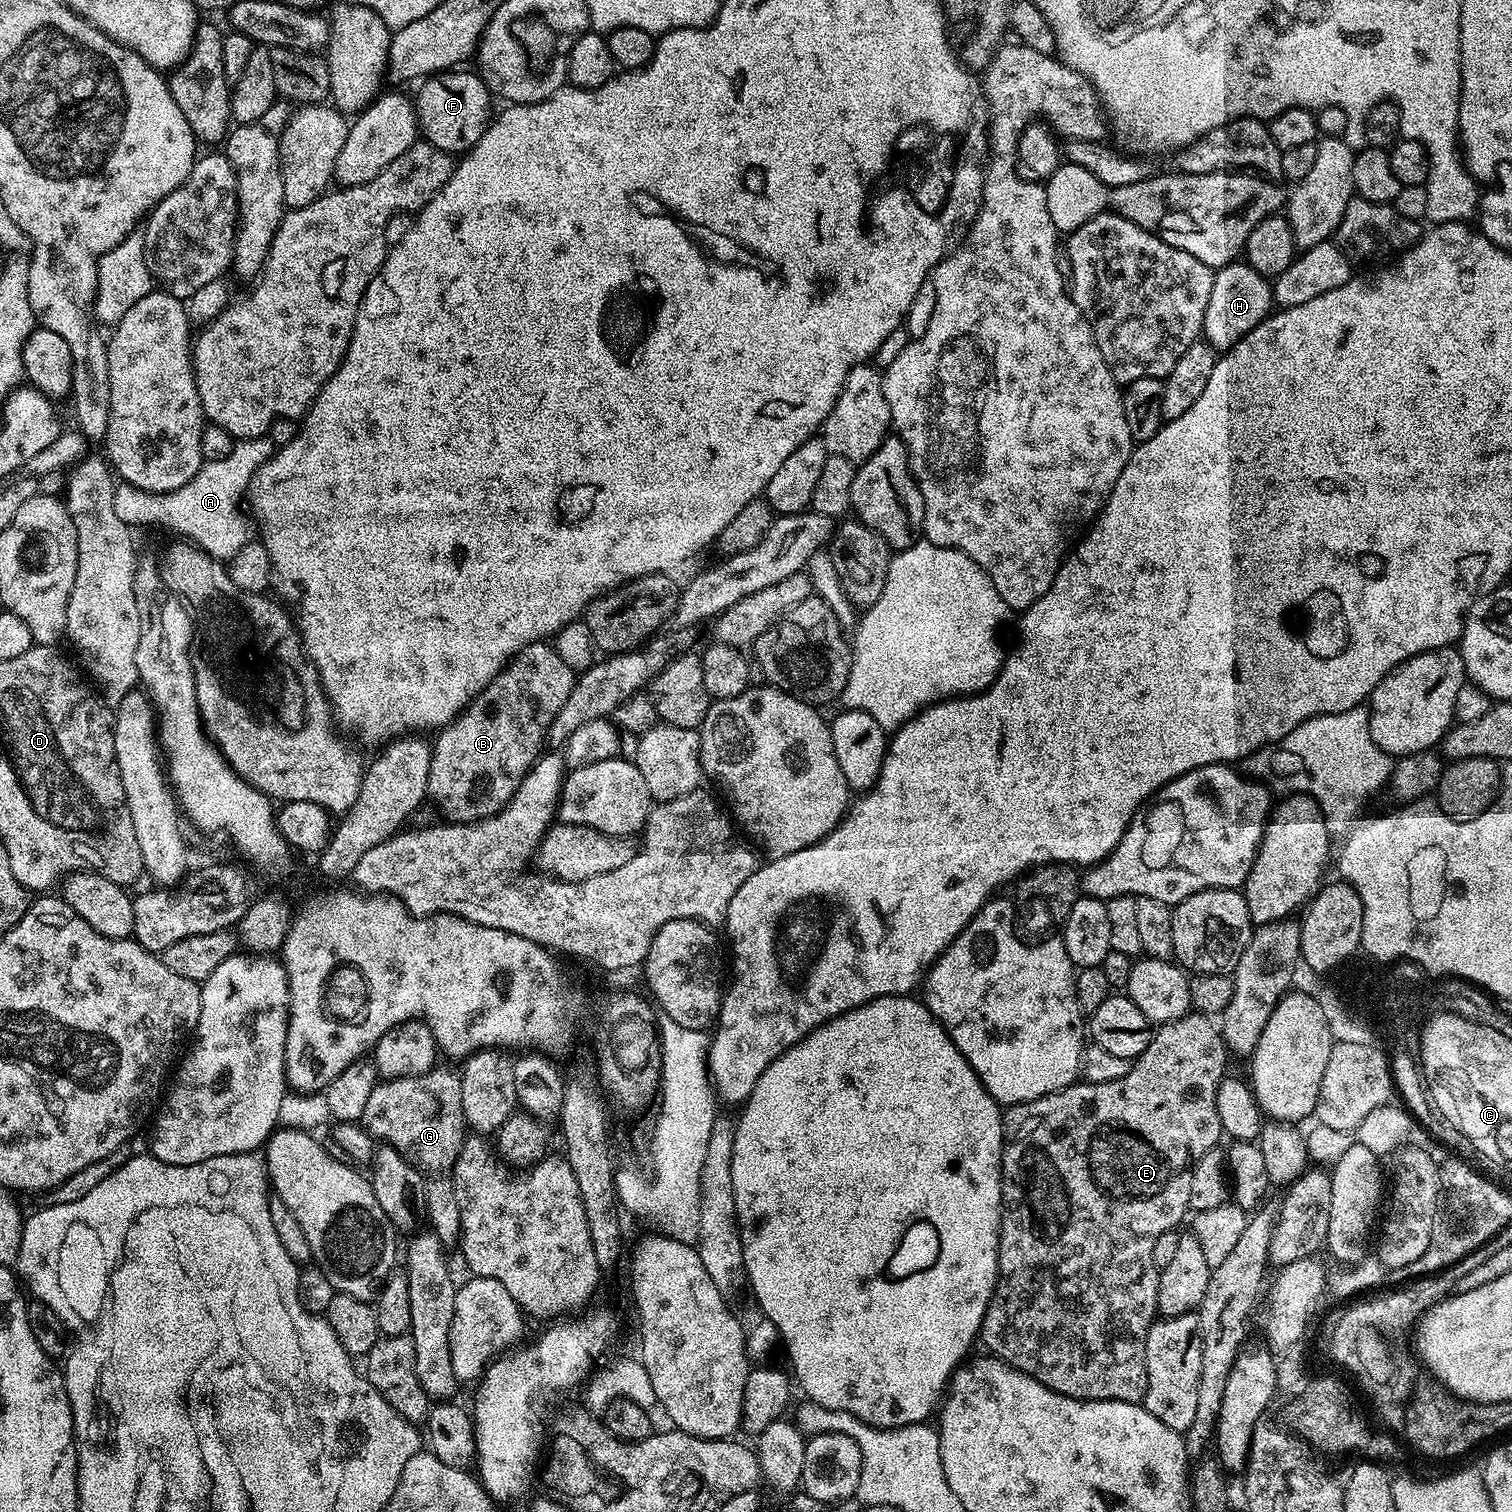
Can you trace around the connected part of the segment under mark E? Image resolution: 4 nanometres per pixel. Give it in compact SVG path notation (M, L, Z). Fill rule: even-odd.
M1195 1010L1189 1011L1188 1015L1170 1020L1166 1024L1159 1025L1153 1031L1152 1040L1146 1046L1146 1050L1141 1056L1136 1057L1134 1063L1129 1067L1128 1073L1120 1080L1114 1082L1102 1082L1101 1084L1090 1084L1087 1082L1077 1082L1068 1085L1067 1088L1061 1088L1059 1092L1051 1092L1049 1096L1040 1096L1037 1100L1031 1100L1025 1104L1011 1105L1003 1113L1004 1117L1004 1152L1000 1155L1000 1175L1002 1177L1002 1219L1000 1222L1000 1257L998 1258L998 1266L1000 1274L996 1278L996 1289L992 1295L992 1301L988 1303L988 1309L984 1315L984 1321L978 1333L978 1340L985 1344L987 1351L1004 1360L1006 1363L1017 1368L1019 1372L1025 1372L1028 1376L1033 1376L1038 1382L1042 1382L1050 1390L1054 1390L1063 1396L1069 1396L1075 1400L1117 1400L1118 1402L1126 1402L1127 1404L1140 1404L1146 1394L1146 1386L1148 1385L1148 1375L1146 1374L1146 1366L1144 1359L1146 1358L1146 1334L1150 1330L1150 1326L1157 1319L1156 1299L1158 1298L1158 1282L1160 1281L1160 1269L1154 1266L1154 1258L1152 1251L1154 1250L1154 1242L1158 1242L1159 1236L1173 1231L1177 1227L1176 1223L1189 1215L1190 1209L1190 1178L1192 1170L1196 1167L1196 1161L1205 1156L1206 1153L1213 1151L1217 1147L1216 1144L1222 1140L1222 1129L1220 1127L1220 1119L1218 1118L1218 1102L1216 1101L1216 1091L1220 1085L1220 1081L1226 1075L1228 1060L1230 1061L1230 1053L1228 1046L1224 1042L1224 1036L1220 1032L1217 1021L1213 1017L1203 1015Z

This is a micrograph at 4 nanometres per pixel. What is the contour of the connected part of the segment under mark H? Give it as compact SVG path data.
M1230 262L1225 268L1215 269L1210 290L1210 302L1206 306L1204 315L1203 339L1217 350L1227 350L1239 342L1246 334L1254 330L1264 319L1270 315L1274 308L1274 288L1269 277L1254 270L1247 262Z

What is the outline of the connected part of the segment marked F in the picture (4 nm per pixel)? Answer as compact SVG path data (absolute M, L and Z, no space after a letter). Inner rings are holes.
M449 70L437 72L425 79L414 95L414 111L418 128L427 143L449 154L467 153L482 138L490 123L488 99L490 93L475 71Z

